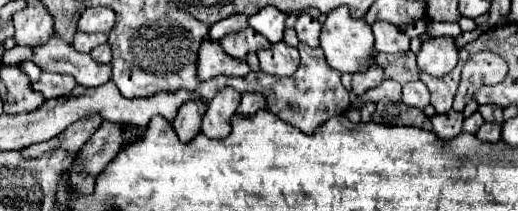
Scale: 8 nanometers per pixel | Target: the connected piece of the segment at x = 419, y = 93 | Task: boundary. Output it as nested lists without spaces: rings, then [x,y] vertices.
[[[420,80],[408,82],[402,86],[402,102],[406,106],[414,106],[414,108],[424,110],[430,104],[430,92],[424,86],[424,82],[420,82]]]

